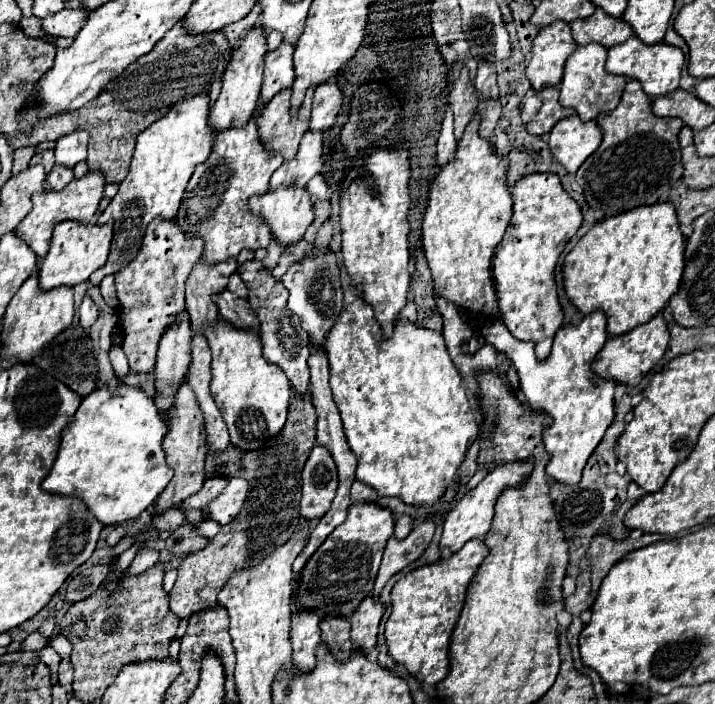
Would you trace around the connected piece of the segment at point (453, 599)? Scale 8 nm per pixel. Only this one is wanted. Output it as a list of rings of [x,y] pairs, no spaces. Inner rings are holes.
[[[469,540],[461,550],[453,552],[449,558],[441,558],[433,564],[415,568],[395,582],[395,586],[391,590],[393,610],[391,610],[391,616],[385,624],[387,652],[397,664],[403,664],[407,668],[407,672],[411,676],[415,676],[419,682],[435,686],[447,676],[447,672],[449,672],[449,640],[451,640],[453,628],[459,620],[465,596],[467,596],[465,592],[467,592],[479,564],[487,558],[487,552],[489,552],[489,548],[481,540]]]

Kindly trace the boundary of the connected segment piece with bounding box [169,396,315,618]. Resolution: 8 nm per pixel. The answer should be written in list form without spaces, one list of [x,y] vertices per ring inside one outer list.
[[[291,396],[289,416],[279,436],[271,438],[265,448],[243,452],[229,446],[219,456],[227,464],[225,476],[239,476],[249,482],[249,494],[243,510],[235,520],[207,544],[207,548],[183,558],[177,568],[179,576],[169,592],[171,612],[179,618],[189,618],[203,608],[217,606],[217,594],[231,578],[231,572],[253,568],[263,562],[279,544],[285,544],[299,524],[299,498],[301,498],[301,470],[315,446],[315,408],[309,396]]]

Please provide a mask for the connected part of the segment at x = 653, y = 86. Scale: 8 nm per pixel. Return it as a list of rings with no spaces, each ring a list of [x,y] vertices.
[[[631,36],[623,44],[609,48],[609,58],[607,58],[605,68],[611,74],[623,74],[623,76],[629,76],[629,78],[637,78],[641,82],[643,90],[651,98],[657,98],[657,96],[669,94],[669,92],[679,88],[679,76],[681,76],[683,62],[685,62],[685,56],[677,46],[671,46],[667,42],[643,44],[637,36]]]

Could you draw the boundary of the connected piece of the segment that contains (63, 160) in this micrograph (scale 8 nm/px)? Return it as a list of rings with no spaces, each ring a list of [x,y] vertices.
[[[77,130],[69,136],[63,136],[57,140],[55,146],[55,158],[65,168],[75,168],[75,164],[87,160],[87,140],[89,134],[85,130]]]

